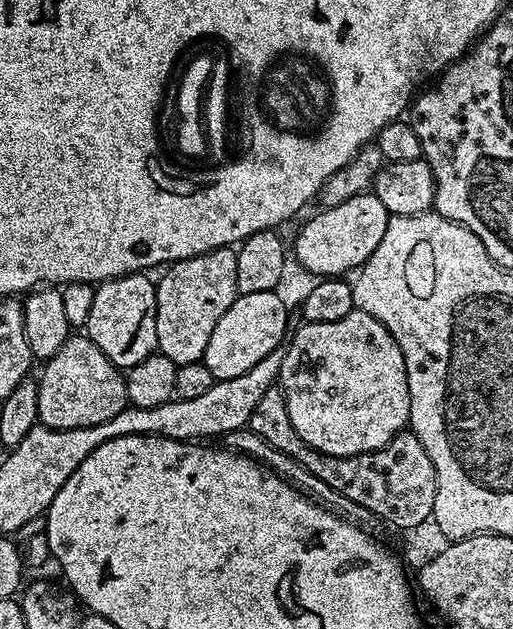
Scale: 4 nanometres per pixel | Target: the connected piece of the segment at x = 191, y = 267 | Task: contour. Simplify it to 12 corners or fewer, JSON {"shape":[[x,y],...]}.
{"shape":[[236,248],[177,260],[156,284],[156,347],[199,364],[237,298]]}

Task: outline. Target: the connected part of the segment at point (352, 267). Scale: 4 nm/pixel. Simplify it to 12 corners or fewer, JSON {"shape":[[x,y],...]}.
{"shape":[[375,191],[321,207],[294,259],[317,278],[363,268],[390,219]]}

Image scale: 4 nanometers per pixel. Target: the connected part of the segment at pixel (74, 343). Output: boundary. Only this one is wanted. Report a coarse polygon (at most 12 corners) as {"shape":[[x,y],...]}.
{"shape":[[87,334],[43,361],[39,423],[74,430],[129,407]]}

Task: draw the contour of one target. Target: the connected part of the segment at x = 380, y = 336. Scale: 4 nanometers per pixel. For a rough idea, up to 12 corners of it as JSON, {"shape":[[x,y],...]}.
{"shape":[[353,310],[301,323],[278,387],[331,456],[409,427],[398,342]]}

